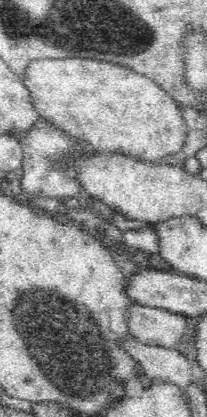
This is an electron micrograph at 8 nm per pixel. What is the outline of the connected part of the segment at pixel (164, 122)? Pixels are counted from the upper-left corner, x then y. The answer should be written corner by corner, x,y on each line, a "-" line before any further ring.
65,58
65,60
37,60
23,74
23,83
29,89
31,101
38,116
72,138
81,140
90,151
119,153
143,162
158,162
163,156
175,154
183,148
188,126
173,94
163,90
151,78
117,66
111,62
99,62
89,58

